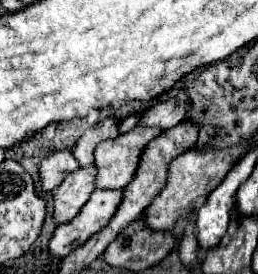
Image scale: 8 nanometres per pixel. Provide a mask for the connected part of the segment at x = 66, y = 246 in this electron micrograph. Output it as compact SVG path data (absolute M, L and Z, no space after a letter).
M95 190L95 194L89 196L87 204L71 222L55 228L49 240L49 254L63 258L81 246L91 234L107 226L107 218L115 214L115 202L119 202L119 190Z

